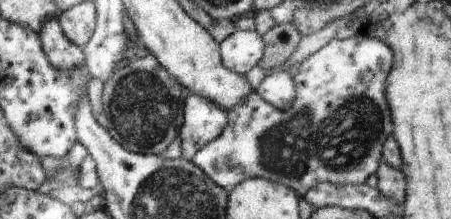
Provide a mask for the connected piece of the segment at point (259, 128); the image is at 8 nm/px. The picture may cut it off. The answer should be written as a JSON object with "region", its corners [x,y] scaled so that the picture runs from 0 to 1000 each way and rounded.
{"region":[[[787,155],[767,178],[741,174],[718,215],[685,251],[665,297],[661,338],[650,356],[654,388],[654,447],[645,479],[634,498],[612,498],[596,475],[585,447],[579,447],[568,416],[534,457],[528,479],[519,484],[514,507],[503,516],[503,566],[492,607],[463,658],[457,658],[424,726],[430,753],[437,753],[479,845],[499,863],[508,886],[523,845],[545,826],[548,813],[581,813],[594,826],[621,831],[650,863],[667,909],[676,881],[698,845],[732,831],[749,845],[767,840],[807,840],[825,795],[836,785],[849,726],[849,662],[860,621],[869,621],[871,553],[860,457],[854,447],[854,406],[858,393],[858,352],[871,292],[871,233],[847,183],[816,169],[807,155]]]}

